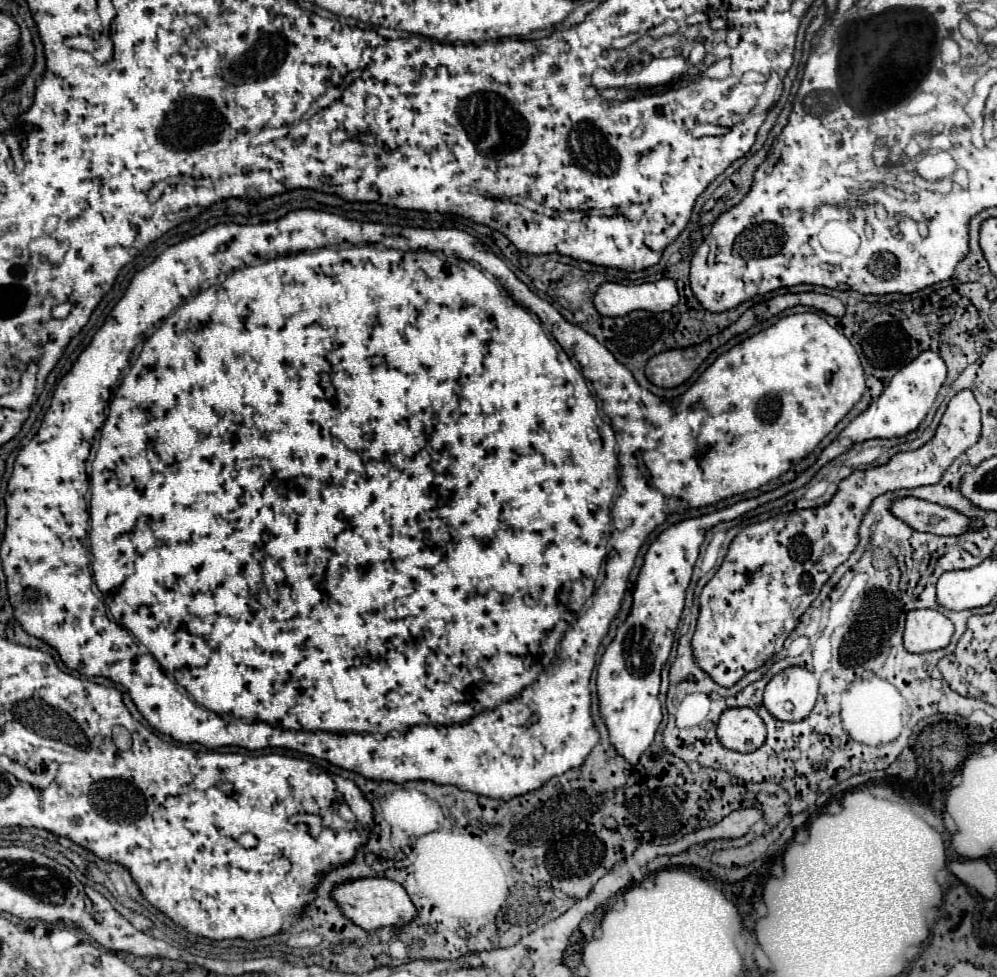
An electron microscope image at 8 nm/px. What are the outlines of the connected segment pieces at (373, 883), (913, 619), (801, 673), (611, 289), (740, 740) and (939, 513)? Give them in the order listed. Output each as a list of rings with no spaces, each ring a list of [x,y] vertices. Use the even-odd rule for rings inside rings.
[[[363,878],[341,884],[333,890],[333,898],[339,898],[343,914],[347,914],[347,918],[351,918],[357,926],[361,926],[367,932],[375,932],[379,928],[399,928],[409,924],[417,916],[417,908],[409,900],[405,888],[399,882],[387,878]]]
[[[913,610],[905,624],[905,650],[913,654],[933,652],[951,642],[953,624],[937,610]]]
[[[799,666],[787,668],[773,676],[765,688],[763,706],[781,722],[805,720],[817,700],[815,676]]]
[[[607,282],[599,286],[593,304],[595,310],[607,318],[625,316],[633,310],[655,312],[655,286],[651,286],[651,282],[641,286],[621,286]]]
[[[729,708],[717,724],[717,738],[727,750],[755,752],[765,742],[765,724],[751,708]]]
[[[919,498],[895,500],[891,510],[897,518],[901,518],[903,522],[907,522],[911,528],[919,532],[957,536],[973,528],[973,518],[967,518],[953,508],[939,506],[927,500],[919,500]]]

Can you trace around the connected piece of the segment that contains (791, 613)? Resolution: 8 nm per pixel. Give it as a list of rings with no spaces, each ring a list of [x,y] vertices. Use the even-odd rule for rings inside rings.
[[[961,390],[955,398],[951,398],[949,408],[941,418],[935,436],[923,448],[913,452],[901,452],[893,456],[891,462],[885,466],[853,472],[849,478],[841,480],[837,494],[827,506],[811,510],[795,510],[791,514],[781,514],[777,518],[743,528],[731,542],[721,568],[701,590],[697,630],[691,640],[697,666],[707,676],[711,676],[711,680],[717,682],[719,686],[731,688],[747,672],[757,670],[767,660],[771,660],[771,656],[783,648],[783,642],[797,628],[799,618],[819,596],[821,586],[831,578],[835,568],[851,556],[851,552],[859,544],[859,526],[873,498],[901,488],[919,488],[927,484],[937,484],[943,478],[945,470],[953,464],[953,460],[965,450],[969,450],[973,444],[977,444],[979,438],[981,438],[979,404],[975,402],[975,396],[969,390]]]

